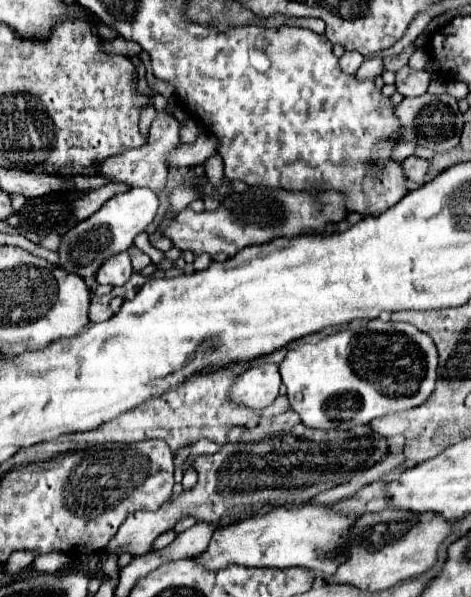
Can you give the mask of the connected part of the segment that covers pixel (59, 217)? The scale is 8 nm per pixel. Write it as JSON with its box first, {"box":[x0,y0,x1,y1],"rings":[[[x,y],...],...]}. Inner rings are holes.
{"box":[18,182,130,236],"rings":[[[108,182],[106,186],[96,188],[96,190],[84,190],[84,192],[80,192],[80,190],[64,190],[64,192],[50,192],[50,194],[40,196],[40,198],[30,198],[26,202],[26,206],[18,212],[20,218],[22,218],[20,228],[32,230],[32,232],[46,232],[46,234],[60,234],[60,236],[64,236],[64,232],[74,228],[78,222],[82,222],[88,216],[92,216],[94,212],[98,212],[112,196],[122,194],[126,190],[130,190],[128,184]]]}

